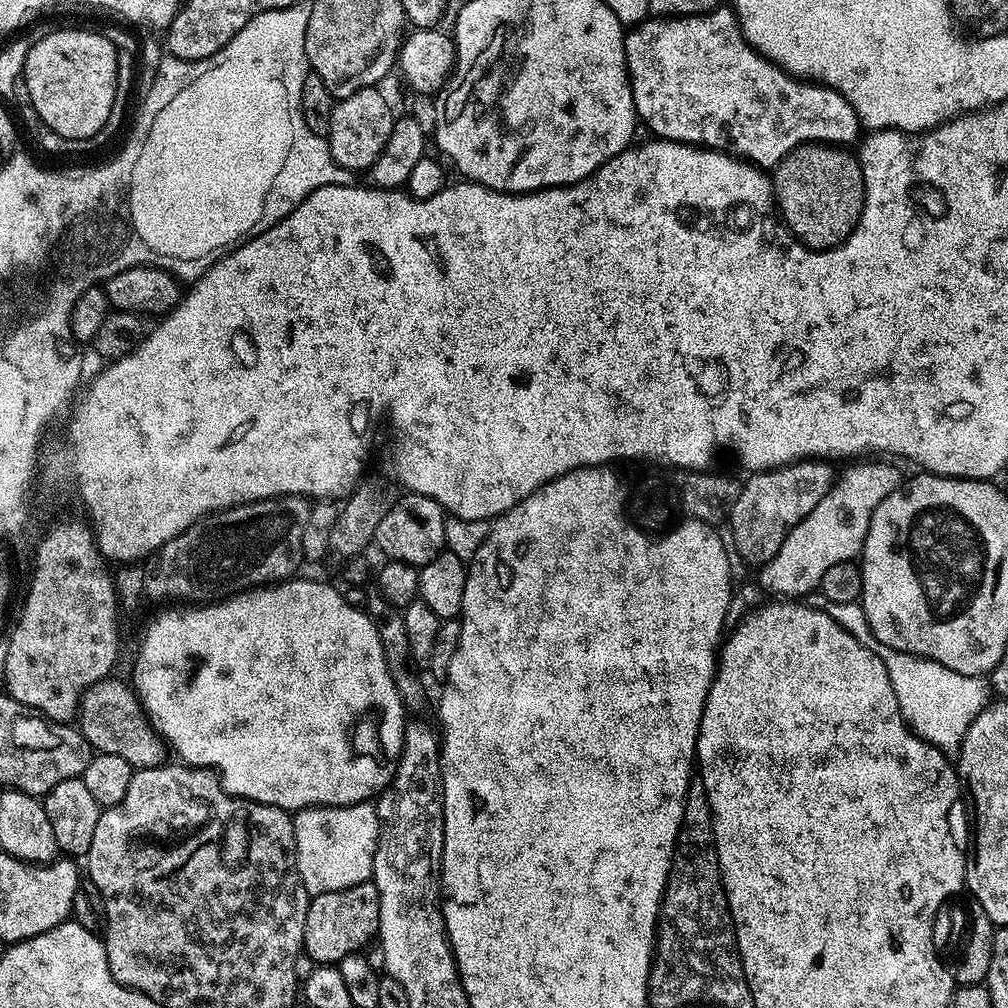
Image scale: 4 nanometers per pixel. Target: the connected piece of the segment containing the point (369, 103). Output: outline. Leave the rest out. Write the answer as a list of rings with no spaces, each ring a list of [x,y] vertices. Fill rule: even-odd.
[[[379,87],[363,88],[354,94],[337,99],[334,106],[334,114],[330,118],[330,130],[327,134],[328,149],[332,151],[332,160],[340,168],[348,168],[354,174],[367,173],[372,164],[380,157],[386,142],[392,133],[394,123],[394,111],[388,105],[386,97],[380,93]]]

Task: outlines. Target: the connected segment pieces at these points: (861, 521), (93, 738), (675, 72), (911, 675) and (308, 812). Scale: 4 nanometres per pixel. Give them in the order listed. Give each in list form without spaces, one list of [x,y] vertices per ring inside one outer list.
[[[864,462],[853,463],[856,465],[846,469],[841,476],[839,473],[838,479],[826,494],[826,498],[822,498],[822,502],[818,502],[818,506],[814,506],[814,510],[810,510],[810,514],[806,514],[806,518],[802,518],[802,522],[798,522],[798,526],[794,526],[794,530],[790,530],[790,534],[782,542],[778,554],[759,569],[758,584],[763,591],[782,594],[784,596],[781,597],[784,598],[805,597],[802,595],[819,589],[822,574],[826,574],[826,570],[830,570],[830,566],[847,560],[855,561],[863,553],[864,539],[868,533],[870,518],[874,514],[874,510],[891,492],[901,487],[902,479],[900,480],[899,470],[892,464],[860,463]]]
[[[105,678],[94,682],[84,691],[78,709],[78,727],[86,742],[96,752],[118,754],[118,758],[126,758],[133,769],[159,768],[165,763],[166,745],[159,732],[152,727],[140,701],[133,689],[120,680]]]
[[[721,6],[713,8],[711,12],[706,12],[698,16],[682,16],[679,18],[648,18],[635,25],[624,37],[624,57],[628,63],[628,74],[632,85],[632,97],[636,103],[636,115],[641,121],[648,123],[648,128],[652,131],[653,137],[661,140],[673,140],[679,144],[691,144],[693,146],[703,146],[713,150],[727,152],[733,157],[747,160],[750,164],[755,164],[761,170],[775,169],[781,160],[800,144],[810,144],[813,142],[823,142],[826,145],[850,146],[855,145],[862,136],[862,125],[856,116],[854,106],[841,92],[836,92],[819,82],[801,82],[797,77],[779,68],[771,60],[761,56],[744,37],[744,31],[740,29],[740,22],[736,18],[736,13],[731,7]]]
[[[885,644],[879,645],[878,651],[890,674],[900,712],[908,727],[941,752],[959,753],[966,730],[970,730],[974,718],[989,703],[989,685],[979,676],[963,676],[938,662],[911,656],[909,652],[899,652]]]
[[[375,803],[347,804],[341,808],[325,808],[323,806],[301,808],[299,812],[295,813],[292,825],[296,839],[298,874],[309,894],[317,896],[326,894],[330,890],[346,890],[350,886],[358,886],[372,880],[374,854],[380,833],[380,819],[376,813]]]

